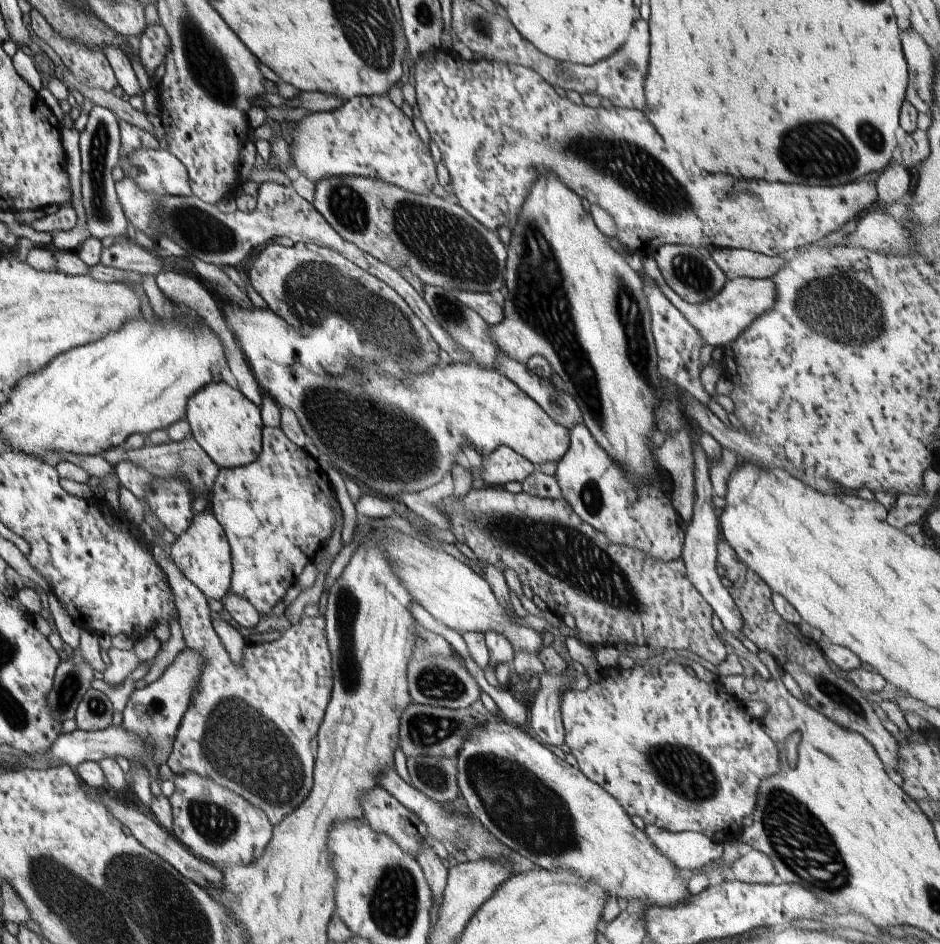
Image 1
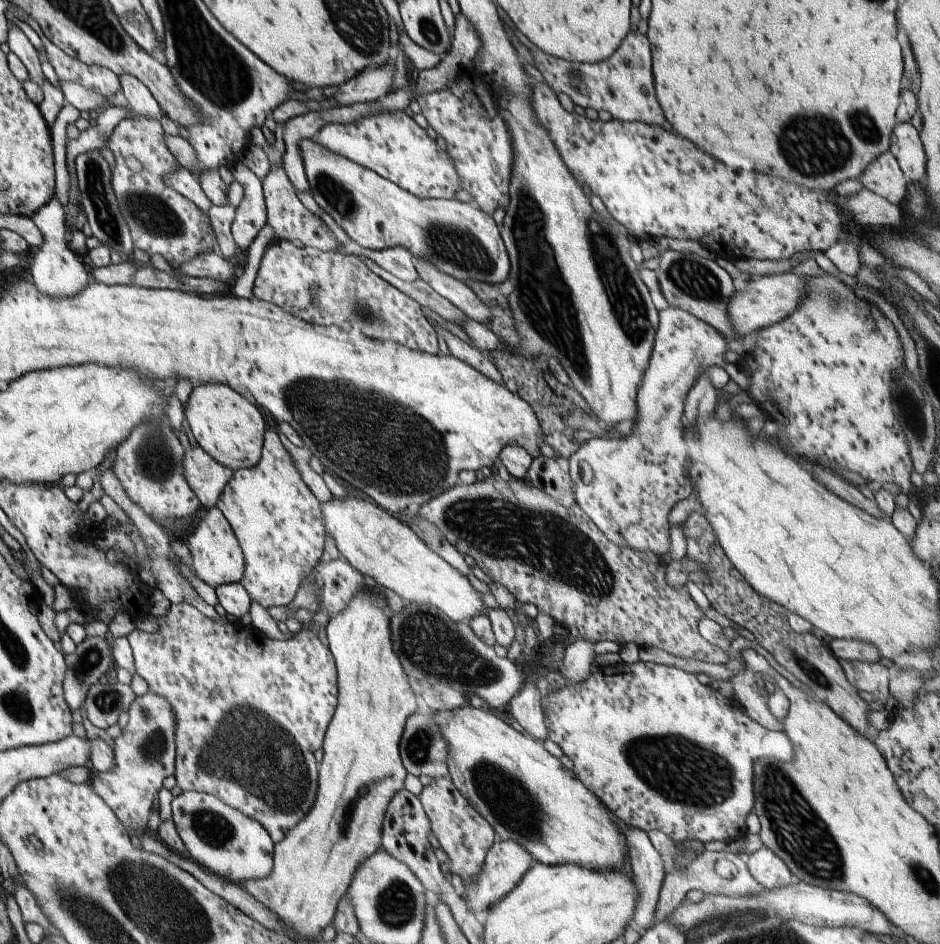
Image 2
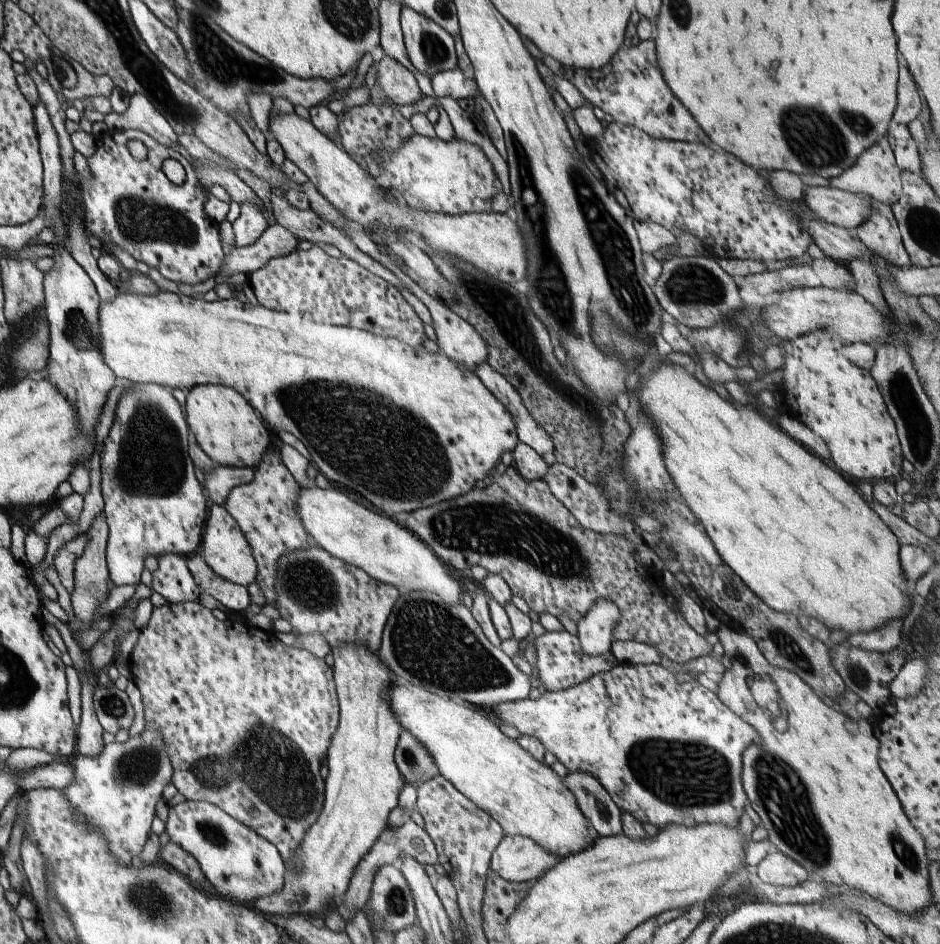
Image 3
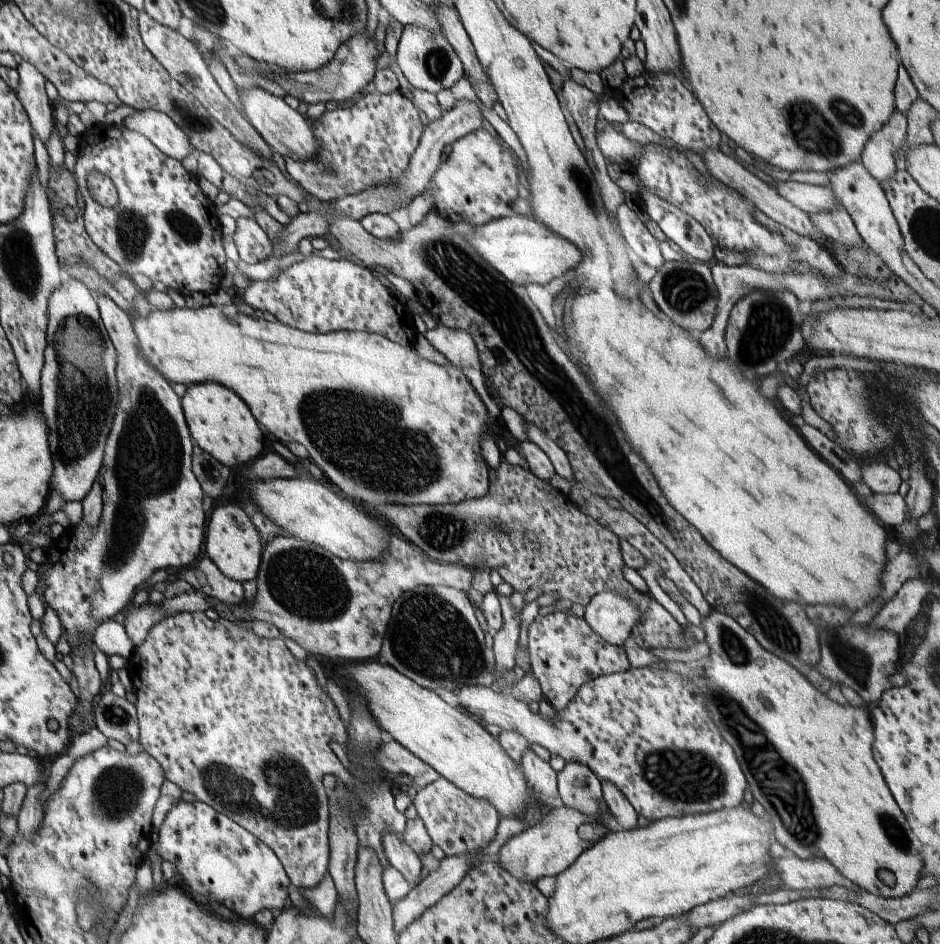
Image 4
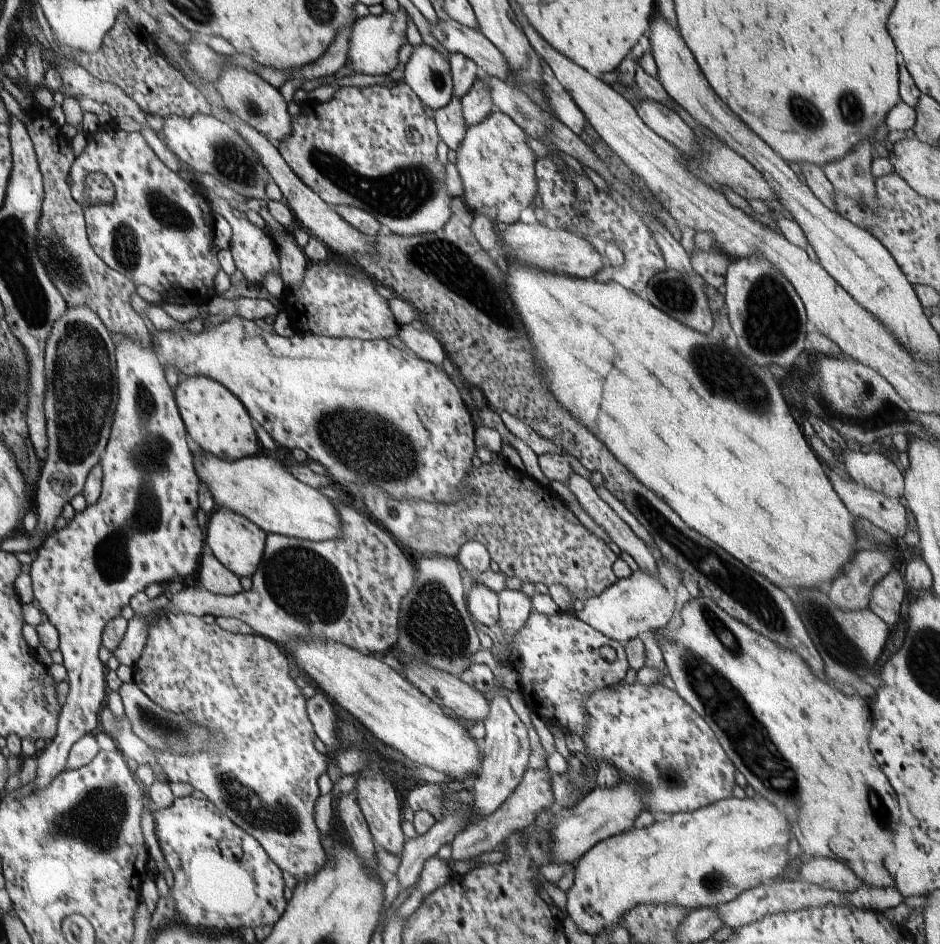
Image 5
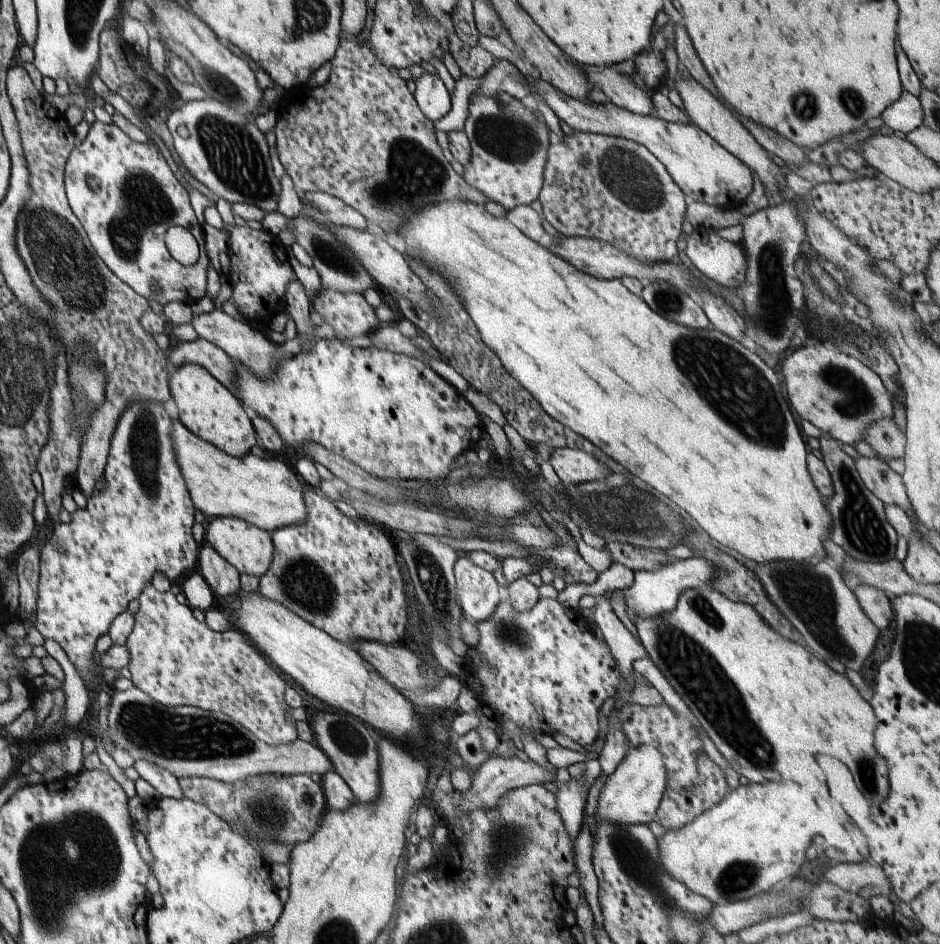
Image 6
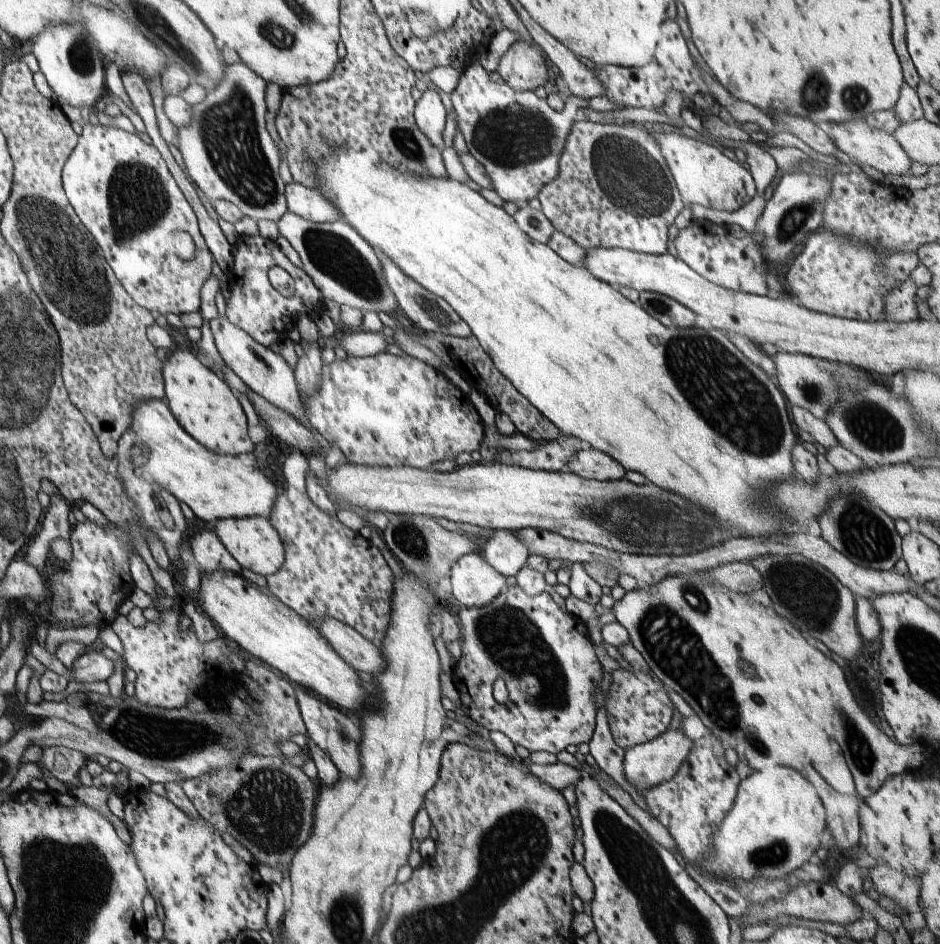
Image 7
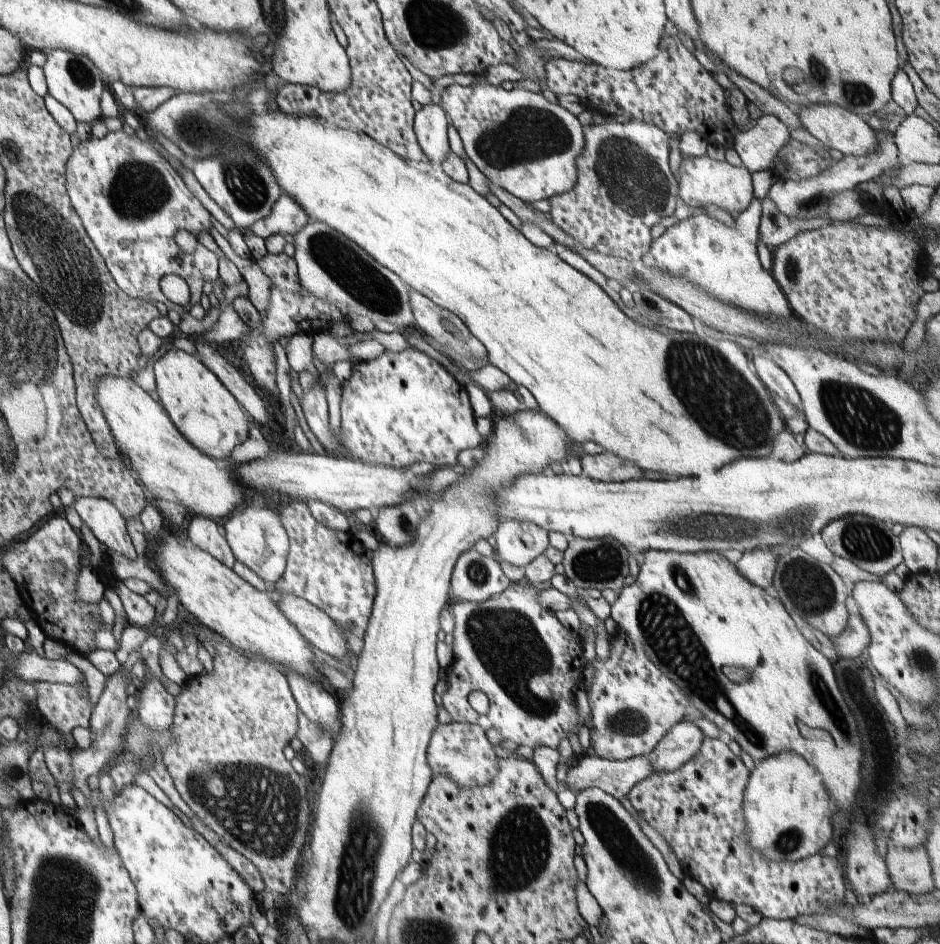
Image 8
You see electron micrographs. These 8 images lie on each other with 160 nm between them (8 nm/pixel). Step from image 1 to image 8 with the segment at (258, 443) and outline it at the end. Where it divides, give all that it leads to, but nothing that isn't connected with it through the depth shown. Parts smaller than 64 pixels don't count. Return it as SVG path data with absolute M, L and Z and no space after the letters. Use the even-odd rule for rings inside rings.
M173 347L173 349L167 350L161 358L155 359L153 368L156 381L155 390L158 392L161 405L168 412L170 420L176 425L180 434L200 452L212 458L227 459L238 444L249 439L249 420L246 410L200 359Z

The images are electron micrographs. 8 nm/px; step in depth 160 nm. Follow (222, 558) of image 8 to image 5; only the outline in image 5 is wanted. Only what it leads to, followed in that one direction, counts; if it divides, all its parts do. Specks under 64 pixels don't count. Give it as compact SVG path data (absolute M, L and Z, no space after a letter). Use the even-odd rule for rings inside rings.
M208 545L203 547L196 578L200 587L215 595L233 597L243 591L240 578L214 556Z

